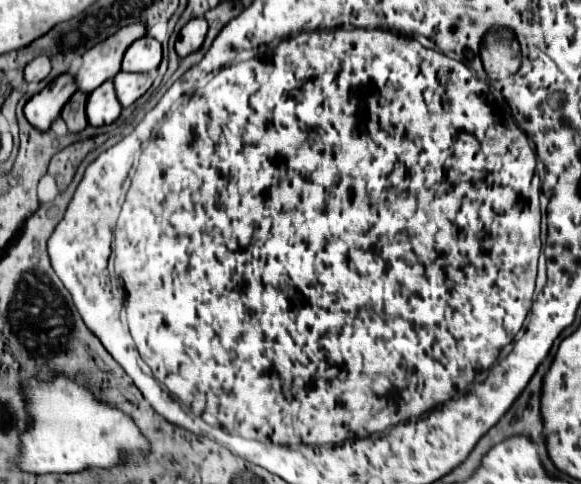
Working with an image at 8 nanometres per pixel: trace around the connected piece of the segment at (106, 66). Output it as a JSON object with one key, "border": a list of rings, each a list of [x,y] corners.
{"border":[[[132,24],[130,28],[122,28],[122,32],[116,32],[114,36],[106,38],[102,44],[96,44],[82,56],[82,66],[74,74],[78,92],[90,94],[106,80],[114,78],[120,72],[120,62],[128,46],[142,38],[146,34],[146,28],[142,24]]]}

